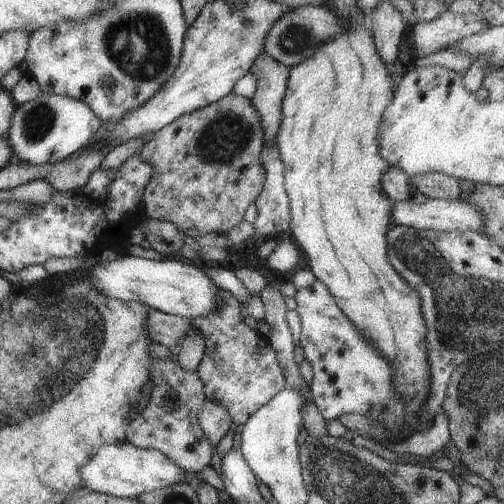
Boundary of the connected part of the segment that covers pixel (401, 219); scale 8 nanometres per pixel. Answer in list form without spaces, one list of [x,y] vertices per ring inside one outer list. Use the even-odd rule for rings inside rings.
[[[409,199],[393,202],[390,218],[392,225],[434,232],[472,230],[482,233],[482,226],[486,226],[478,206],[472,206],[468,201],[428,199],[420,204]]]

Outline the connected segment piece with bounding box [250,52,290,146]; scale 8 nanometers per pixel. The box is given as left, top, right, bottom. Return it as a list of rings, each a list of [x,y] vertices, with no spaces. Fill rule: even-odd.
[[[260,52],[260,56],[250,66],[250,72],[256,76],[256,90],[250,102],[261,116],[266,146],[276,144],[282,120],[282,98],[286,92],[290,68],[265,52]]]

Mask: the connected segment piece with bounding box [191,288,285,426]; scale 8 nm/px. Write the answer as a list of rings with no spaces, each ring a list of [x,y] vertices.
[[[220,288],[218,311],[191,319],[192,326],[201,332],[205,340],[205,353],[197,366],[198,376],[204,384],[205,398],[226,406],[235,426],[244,424],[258,408],[268,404],[285,387],[284,368],[280,366],[269,338],[260,331],[250,329],[240,316],[240,303],[236,297]]]

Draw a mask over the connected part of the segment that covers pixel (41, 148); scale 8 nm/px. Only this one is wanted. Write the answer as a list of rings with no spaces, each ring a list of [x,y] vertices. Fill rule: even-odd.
[[[41,92],[35,99],[17,105],[8,138],[13,142],[19,163],[49,164],[69,158],[74,152],[86,148],[102,124],[86,102]]]

